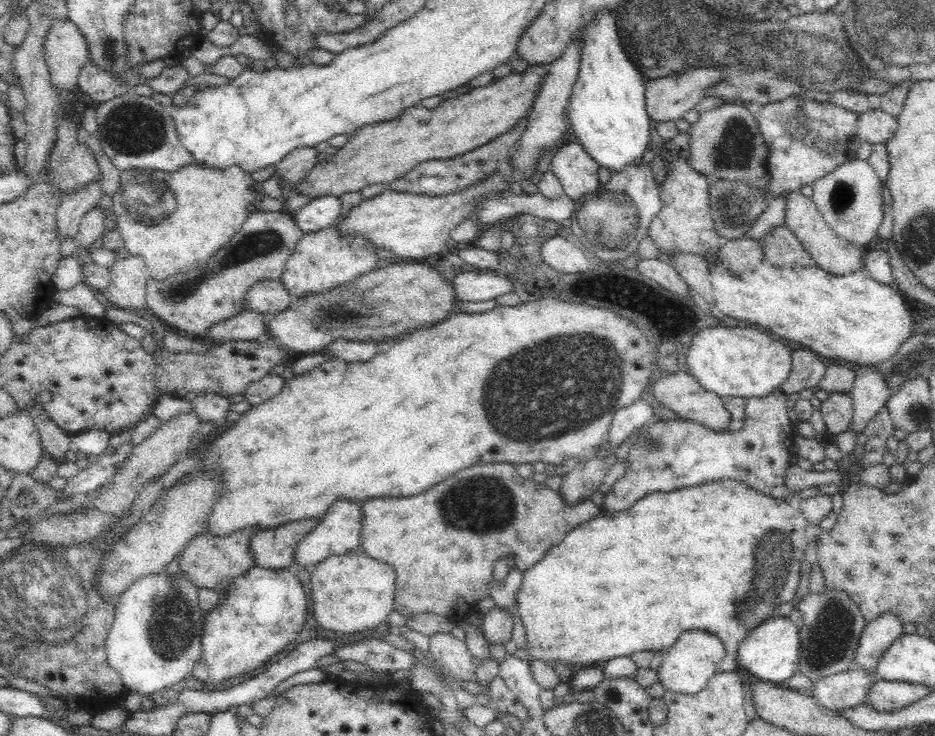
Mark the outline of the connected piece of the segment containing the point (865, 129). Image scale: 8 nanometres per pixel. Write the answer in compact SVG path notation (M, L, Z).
M881 108L860 113L857 120L857 135L870 144L885 143L896 134L897 117L886 114Z

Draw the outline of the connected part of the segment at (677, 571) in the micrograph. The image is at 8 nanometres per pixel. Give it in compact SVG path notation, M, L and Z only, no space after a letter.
M723 478L670 492L646 494L632 508L620 512L607 512L601 509L598 516L584 525L576 526L560 543L550 546L550 550L540 558L532 568L522 571L522 582L515 593L515 605L526 630L526 648L532 659L547 664L571 664L575 669L588 668L607 660L630 656L640 651L664 651L670 648L676 639L687 630L706 630L724 642L726 654L718 664L719 672L740 671L737 662L737 648L749 630L758 626L766 618L778 613L778 606L794 598L800 582L800 561L807 548L805 530L809 526L806 517L797 503L766 495L748 483Z

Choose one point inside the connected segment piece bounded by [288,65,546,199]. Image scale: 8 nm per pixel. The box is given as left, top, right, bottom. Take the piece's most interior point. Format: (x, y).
(381, 152)

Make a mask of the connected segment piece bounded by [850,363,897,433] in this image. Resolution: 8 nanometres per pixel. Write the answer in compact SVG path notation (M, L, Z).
M878 364L868 365L866 374L855 378L854 389L850 392L853 399L853 420L850 430L866 428L880 408L887 406L888 398L897 390L886 383L884 375L878 371Z

